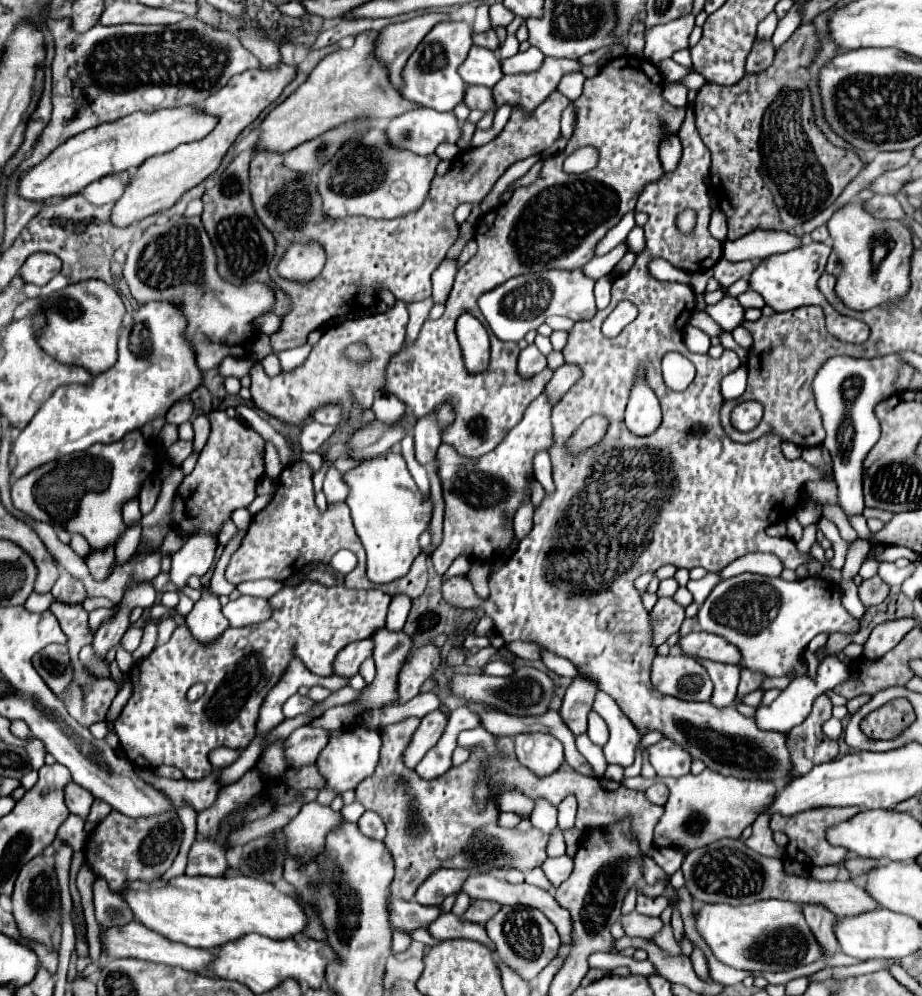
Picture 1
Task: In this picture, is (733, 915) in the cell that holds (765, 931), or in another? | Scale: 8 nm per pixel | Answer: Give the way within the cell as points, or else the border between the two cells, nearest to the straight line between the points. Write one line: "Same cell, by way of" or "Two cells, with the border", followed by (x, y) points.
Same cell, by way of (749, 921)

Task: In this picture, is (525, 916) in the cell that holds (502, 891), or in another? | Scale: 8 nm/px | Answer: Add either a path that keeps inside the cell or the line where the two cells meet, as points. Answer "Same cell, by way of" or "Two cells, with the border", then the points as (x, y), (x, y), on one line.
Two cells, with the border (501, 905), (524, 905), (541, 910), (548, 917), (548, 920), (556, 926), (562, 942)

